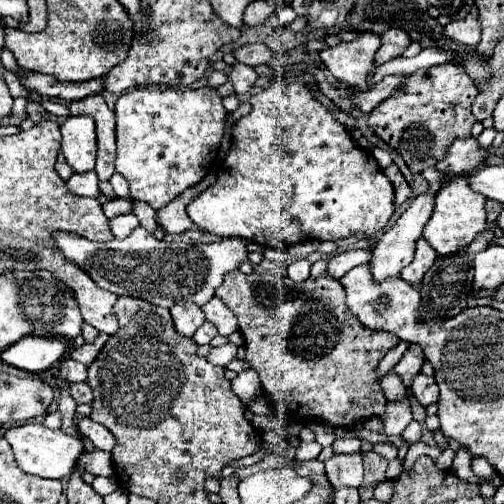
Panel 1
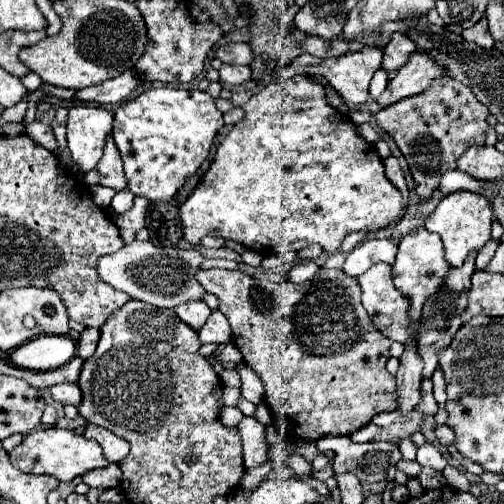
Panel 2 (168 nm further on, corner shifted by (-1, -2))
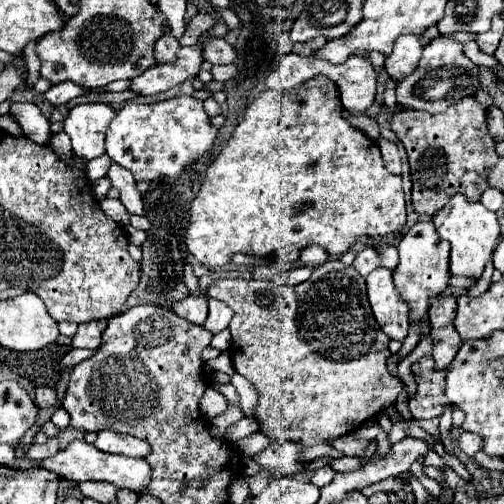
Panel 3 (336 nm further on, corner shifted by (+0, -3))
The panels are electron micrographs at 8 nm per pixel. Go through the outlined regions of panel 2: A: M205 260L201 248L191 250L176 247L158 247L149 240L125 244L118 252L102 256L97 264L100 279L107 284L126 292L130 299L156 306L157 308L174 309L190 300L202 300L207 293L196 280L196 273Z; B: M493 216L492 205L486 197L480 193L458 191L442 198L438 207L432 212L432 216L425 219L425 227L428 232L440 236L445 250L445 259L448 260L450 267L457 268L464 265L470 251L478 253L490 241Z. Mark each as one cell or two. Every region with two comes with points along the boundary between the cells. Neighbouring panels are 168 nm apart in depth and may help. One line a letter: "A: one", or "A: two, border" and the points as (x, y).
A: one
B: one

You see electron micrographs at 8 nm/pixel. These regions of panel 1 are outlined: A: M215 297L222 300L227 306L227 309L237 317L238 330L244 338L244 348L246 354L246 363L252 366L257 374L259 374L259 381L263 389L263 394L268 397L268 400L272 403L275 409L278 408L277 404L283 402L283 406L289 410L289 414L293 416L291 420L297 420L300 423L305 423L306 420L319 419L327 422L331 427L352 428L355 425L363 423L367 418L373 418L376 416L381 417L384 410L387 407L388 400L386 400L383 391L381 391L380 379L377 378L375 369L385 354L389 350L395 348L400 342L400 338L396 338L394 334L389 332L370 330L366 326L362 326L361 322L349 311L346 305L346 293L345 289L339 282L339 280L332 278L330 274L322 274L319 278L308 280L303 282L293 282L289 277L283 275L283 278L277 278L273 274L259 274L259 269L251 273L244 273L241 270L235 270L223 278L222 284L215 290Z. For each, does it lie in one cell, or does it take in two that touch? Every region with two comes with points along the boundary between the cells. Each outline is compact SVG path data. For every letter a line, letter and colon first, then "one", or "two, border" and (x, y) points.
A: one

